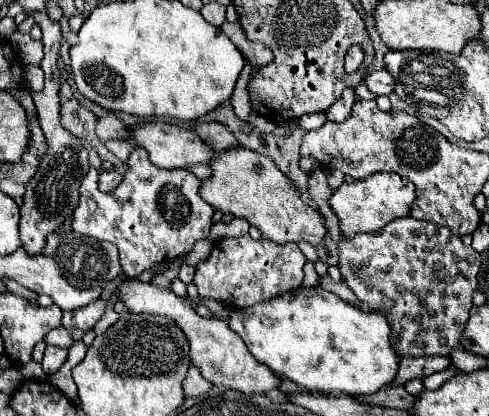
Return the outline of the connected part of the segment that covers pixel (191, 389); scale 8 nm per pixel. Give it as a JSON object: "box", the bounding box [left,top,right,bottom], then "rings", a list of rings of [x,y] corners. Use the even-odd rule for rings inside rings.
{"box":[182,366,212,398],"rings":[[[192,366],[188,370],[188,376],[184,378],[182,386],[184,386],[184,394],[194,396],[194,398],[204,396],[204,394],[208,394],[212,390],[212,384],[208,380],[204,380],[204,376],[200,376],[200,370],[196,366]]]}

